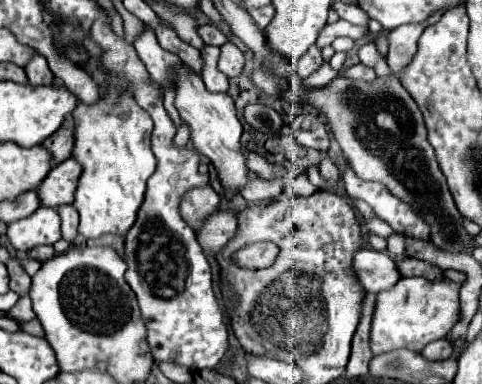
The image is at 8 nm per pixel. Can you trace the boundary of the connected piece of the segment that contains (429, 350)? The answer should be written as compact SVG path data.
M438 339L438 341L432 341L428 343L424 349L422 349L422 355L426 359L432 359L432 361L442 361L446 357L452 355L452 343L448 339Z

